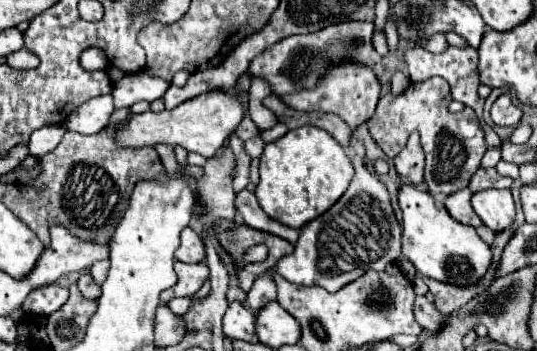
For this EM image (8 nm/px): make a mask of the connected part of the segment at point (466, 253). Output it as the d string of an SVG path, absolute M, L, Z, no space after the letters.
M400 184L398 204L402 210L402 254L418 272L460 286L472 284L484 276L492 260L492 250L472 226L454 220L444 204L436 202L430 192L416 190L412 184Z

